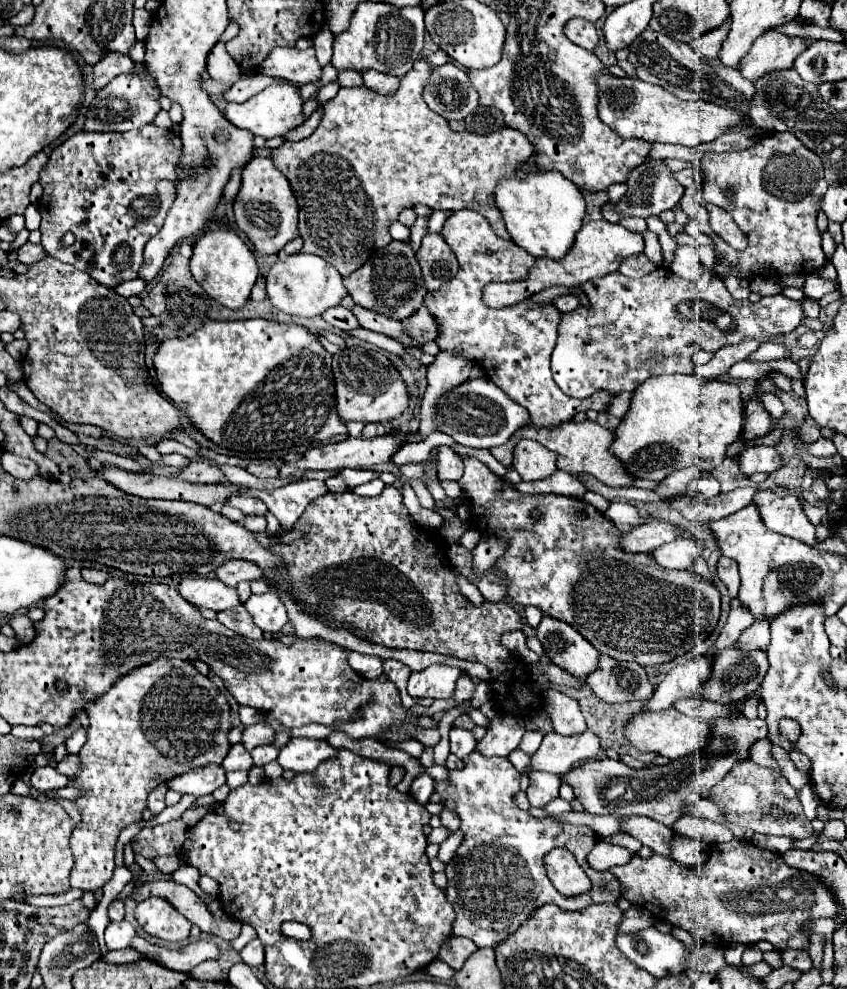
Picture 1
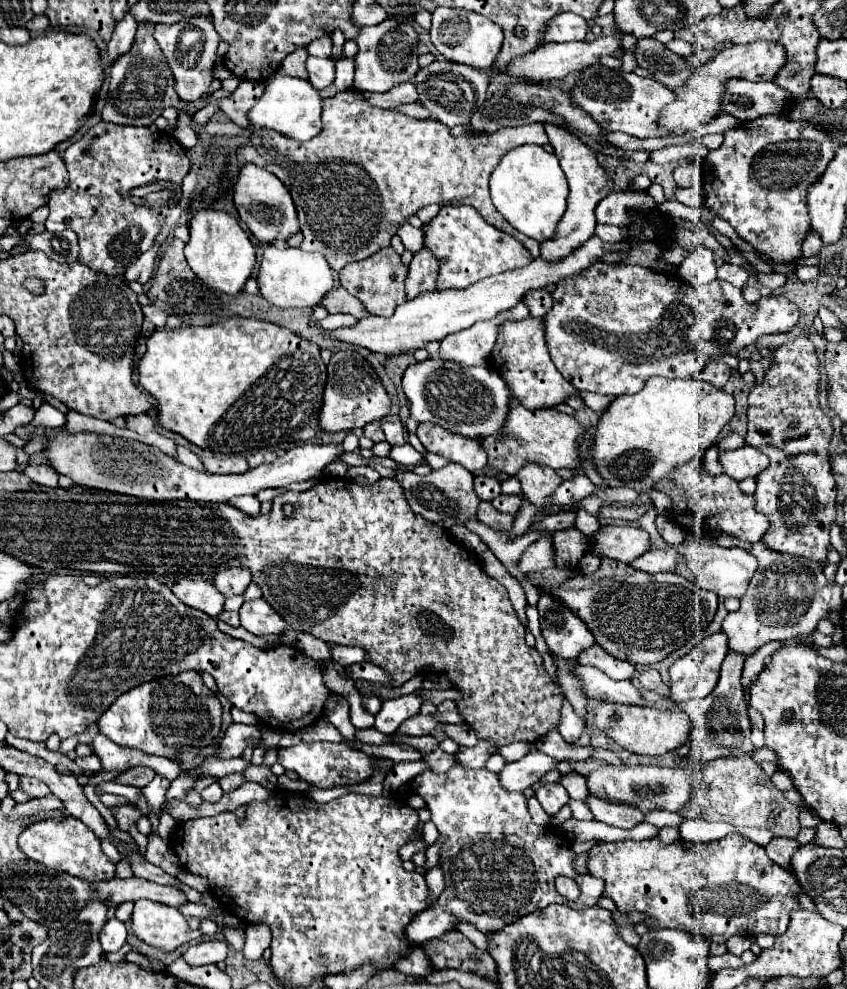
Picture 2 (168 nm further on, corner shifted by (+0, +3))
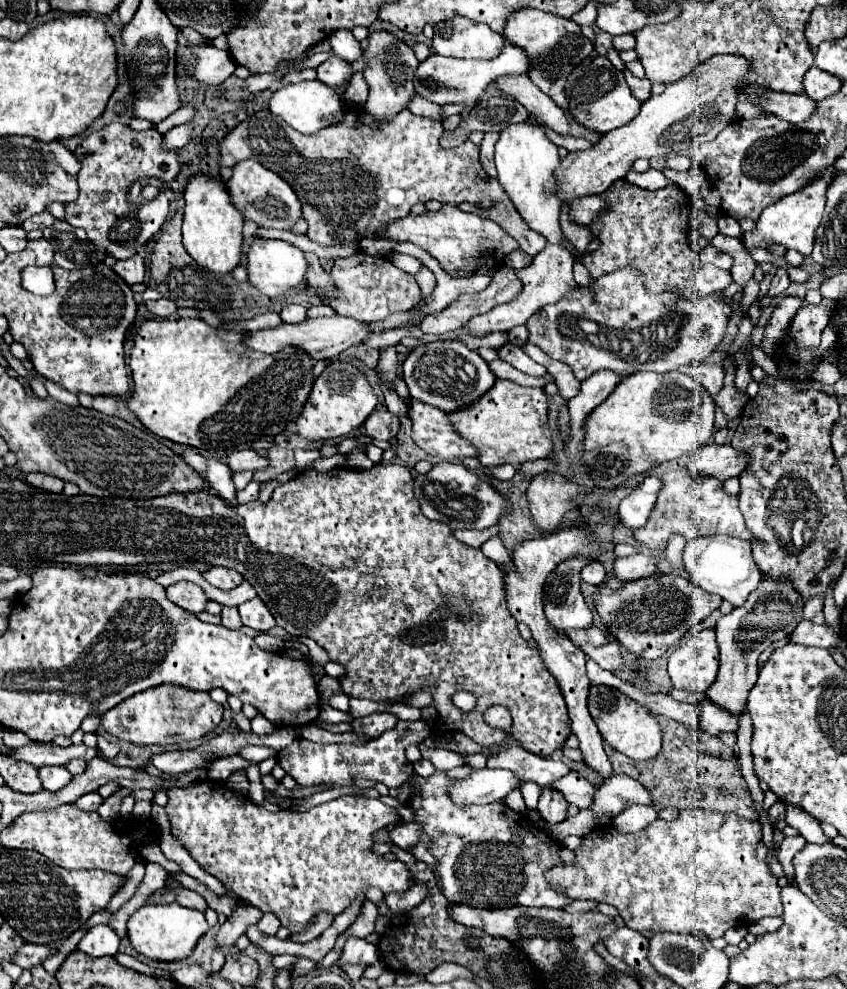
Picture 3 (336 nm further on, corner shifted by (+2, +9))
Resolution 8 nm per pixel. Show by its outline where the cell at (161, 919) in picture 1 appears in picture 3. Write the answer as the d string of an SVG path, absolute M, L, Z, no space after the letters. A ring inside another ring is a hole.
M143 904L127 922L127 936L139 954L153 960L183 960L191 954L197 940L209 930L203 912L171 904Z

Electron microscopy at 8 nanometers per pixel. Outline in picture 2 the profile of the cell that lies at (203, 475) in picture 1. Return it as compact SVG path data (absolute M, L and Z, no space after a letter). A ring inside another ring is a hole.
M227 454L227 458L203 458L203 464L211 474L243 474L249 468L241 454Z

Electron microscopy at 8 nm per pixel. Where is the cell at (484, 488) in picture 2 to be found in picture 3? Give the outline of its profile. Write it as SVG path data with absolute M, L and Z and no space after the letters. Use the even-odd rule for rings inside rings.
M497 380L491 392L481 396L477 404L471 404L465 412L453 412L449 418L455 430L477 446L479 462L485 468L501 464L519 466L527 460L547 458L553 452L549 400L543 388L525 388L509 380Z

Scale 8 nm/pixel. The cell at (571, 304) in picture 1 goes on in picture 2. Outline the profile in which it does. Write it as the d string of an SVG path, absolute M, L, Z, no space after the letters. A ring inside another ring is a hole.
M533 290L533 292L525 294L521 302L529 308L533 318L543 318L545 312L553 306L553 298L547 290Z

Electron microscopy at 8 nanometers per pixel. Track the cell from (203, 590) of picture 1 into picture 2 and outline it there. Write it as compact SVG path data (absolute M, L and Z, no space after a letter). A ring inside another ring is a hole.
M185 578L185 580L181 580L179 584L173 586L173 594L181 602L185 602L189 608L201 610L201 612L209 614L211 618L215 618L219 612L223 612L225 598L207 580L191 580L191 578Z

